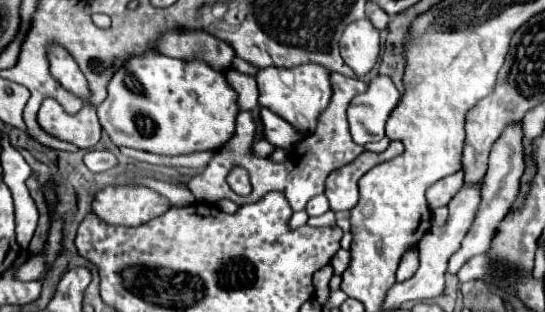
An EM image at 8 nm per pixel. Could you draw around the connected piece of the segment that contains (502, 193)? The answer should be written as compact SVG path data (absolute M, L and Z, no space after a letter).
M523 124L507 126L507 130L503 130L503 138L499 138L499 142L495 142L495 146L491 148L489 168L487 168L485 182L483 182L483 202L479 206L479 212L475 216L475 222L473 222L469 234L461 242L461 248L451 256L451 262L447 262L449 274L457 274L457 270L471 256L483 254L489 248L489 242L491 242L491 236L493 236L497 224L503 220L503 216L511 210L513 202L517 200L523 170L525 170L525 162L523 162Z

